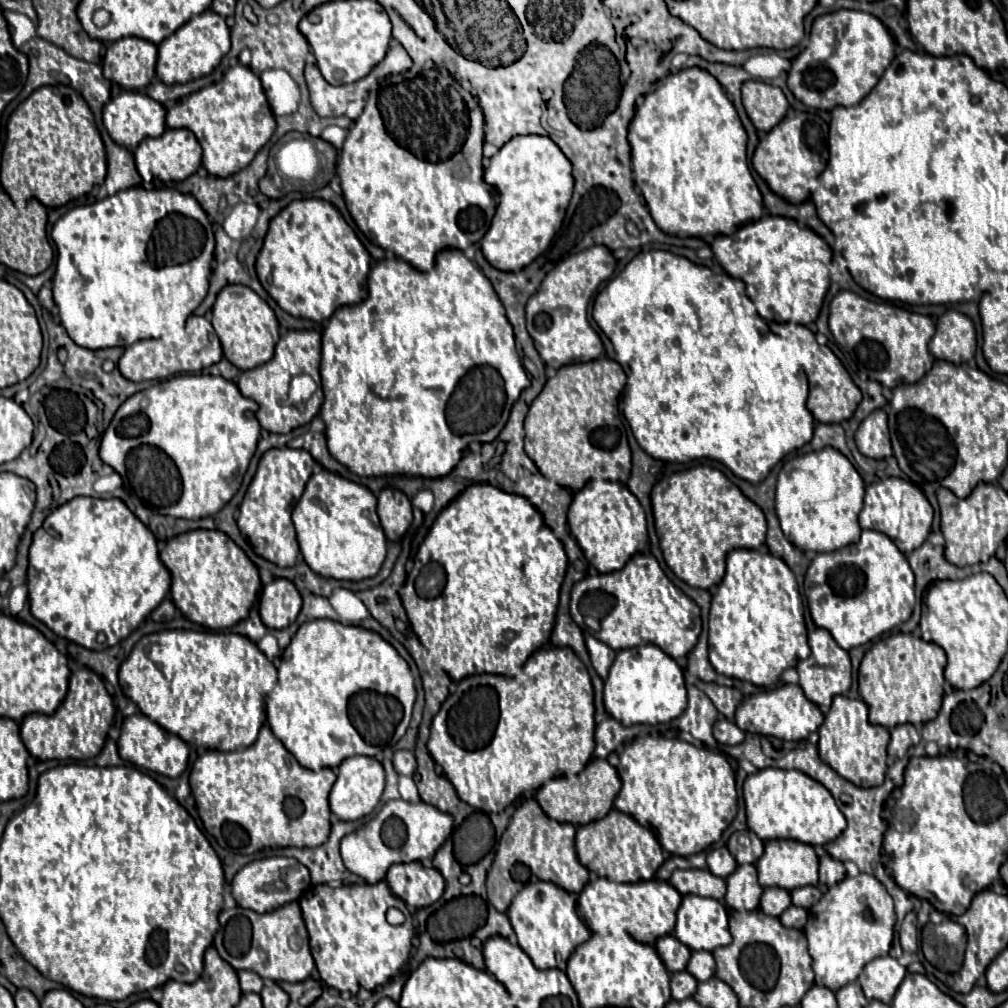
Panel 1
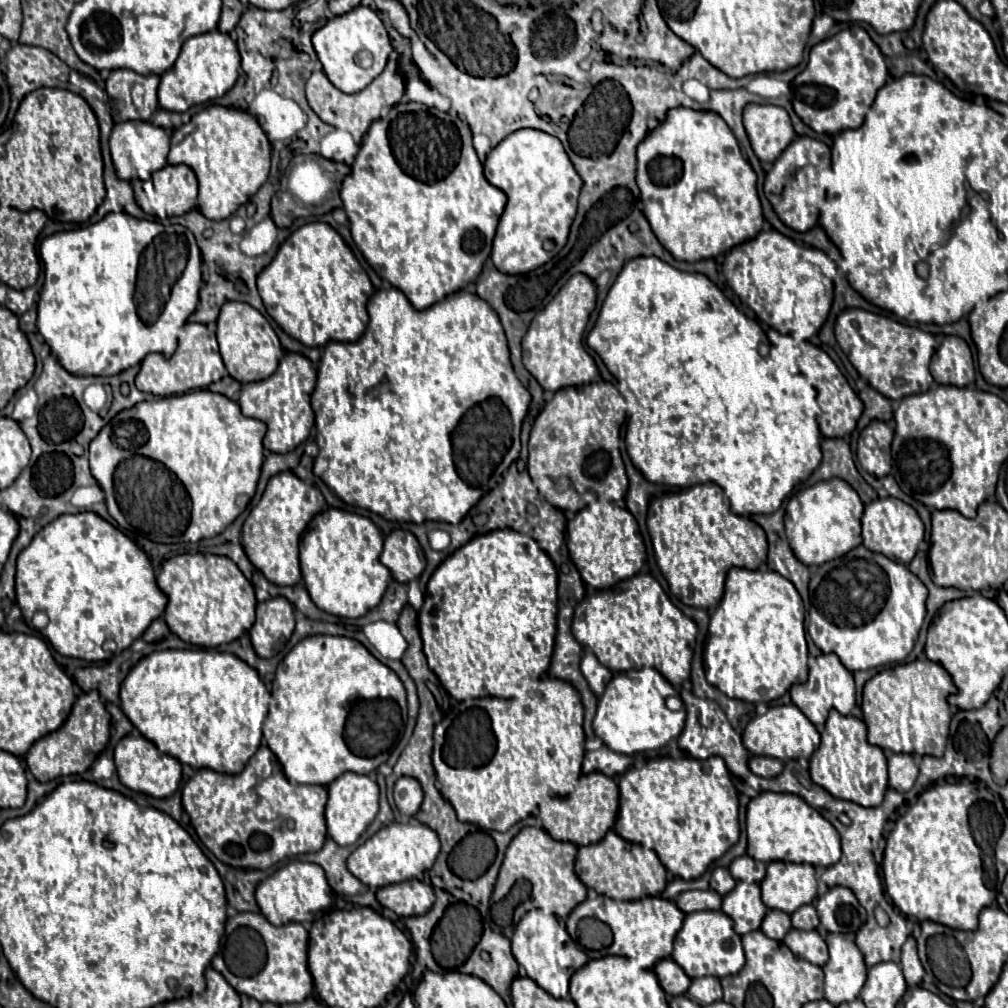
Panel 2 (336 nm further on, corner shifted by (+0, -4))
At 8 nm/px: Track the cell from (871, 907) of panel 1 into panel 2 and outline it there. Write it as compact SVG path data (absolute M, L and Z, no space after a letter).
M826 934L826 944L830 950L830 958L824 964L824 998L838 1006L848 1000L856 1000L866 982L866 964L856 948L854 940L848 936Z

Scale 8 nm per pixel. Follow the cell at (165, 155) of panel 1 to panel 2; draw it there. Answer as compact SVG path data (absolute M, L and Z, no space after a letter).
M166 166L158 172L154 172L147 181L135 179L131 181L136 202L147 214L156 218L172 218L182 216L196 208L196 196L198 196L198 180L196 174L188 166Z

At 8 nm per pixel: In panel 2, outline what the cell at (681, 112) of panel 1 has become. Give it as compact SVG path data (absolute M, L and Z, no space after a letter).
M674 108L666 122L652 130L638 146L638 188L642 192L644 216L660 244L676 258L698 262L730 252L730 248L752 240L764 224L762 206L756 192L756 174L742 158L740 146L724 120L712 112Z

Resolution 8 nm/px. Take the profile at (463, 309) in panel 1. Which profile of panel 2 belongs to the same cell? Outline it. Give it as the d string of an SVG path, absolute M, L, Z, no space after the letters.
M396 288L378 290L368 302L368 316L370 316L368 330L358 342L330 342L324 348L324 354L318 366L316 390L312 394L312 410L316 414L316 444L320 448L318 458L314 460L314 474L322 478L326 486L346 504L370 510L382 516L384 520L414 522L414 524L432 520L432 522L458 524L460 520L464 520L468 510L476 506L478 500L498 484L498 480L508 470L508 466L518 460L520 430L522 430L522 422L526 418L528 406L532 402L530 392L520 384L520 380L516 378L512 370L508 342L506 342L500 318L496 316L496 312L492 312L492 308L488 308L488 304L484 304L484 300L464 290L450 294L442 302L418 312L408 302L408 298Z

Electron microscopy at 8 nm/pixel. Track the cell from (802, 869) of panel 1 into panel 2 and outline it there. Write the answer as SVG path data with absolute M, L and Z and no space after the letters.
M770 862L762 880L762 900L768 908L792 914L818 896L814 866L792 862Z

